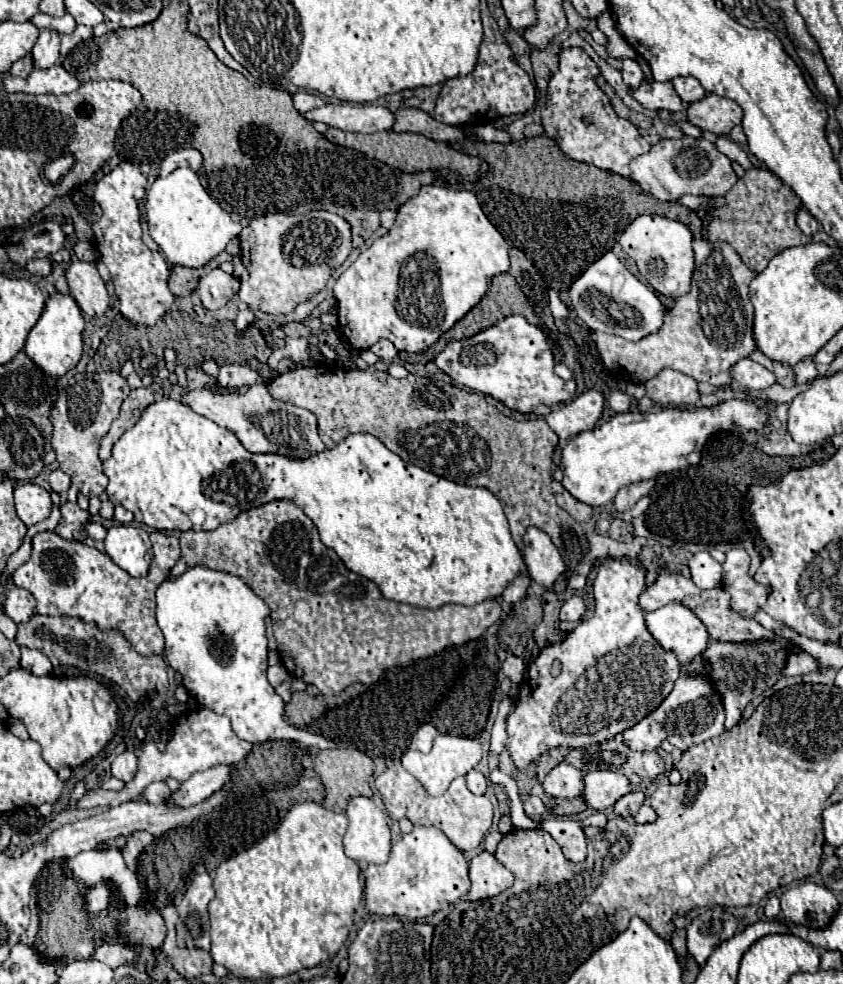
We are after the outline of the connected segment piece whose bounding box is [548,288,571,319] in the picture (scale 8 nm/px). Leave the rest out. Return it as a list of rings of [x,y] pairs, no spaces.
[[[550,288],[548,290],[548,296],[550,305],[549,308],[551,309],[551,313],[555,319],[563,319],[569,315],[570,307],[563,307],[563,303],[559,299],[558,292],[555,289]]]

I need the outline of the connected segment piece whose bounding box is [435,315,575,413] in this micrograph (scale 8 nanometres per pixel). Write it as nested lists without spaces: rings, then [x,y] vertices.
[[[511,315],[497,325],[461,341],[449,341],[435,357],[435,365],[457,385],[499,399],[509,409],[529,413],[535,405],[557,405],[575,395],[575,381],[563,381],[553,373],[553,353],[545,333],[529,325],[525,317]]]

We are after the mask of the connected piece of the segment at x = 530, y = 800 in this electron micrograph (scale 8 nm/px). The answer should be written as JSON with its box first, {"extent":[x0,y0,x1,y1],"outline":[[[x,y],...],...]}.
{"extent":[523,795,545,815],"outline":[[[529,795],[525,801],[523,801],[523,809],[525,813],[531,813],[531,815],[539,815],[539,813],[545,813],[545,805],[541,803],[541,799]]]}

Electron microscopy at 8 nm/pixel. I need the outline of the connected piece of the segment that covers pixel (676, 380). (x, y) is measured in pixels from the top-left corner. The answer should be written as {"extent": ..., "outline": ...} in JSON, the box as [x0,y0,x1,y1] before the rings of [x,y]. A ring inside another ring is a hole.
{"extent":[645,369,699,405],"outline":[[[663,369],[659,375],[649,379],[645,387],[647,387],[647,395],[655,403],[663,403],[663,405],[699,403],[697,381],[673,369]]]}

